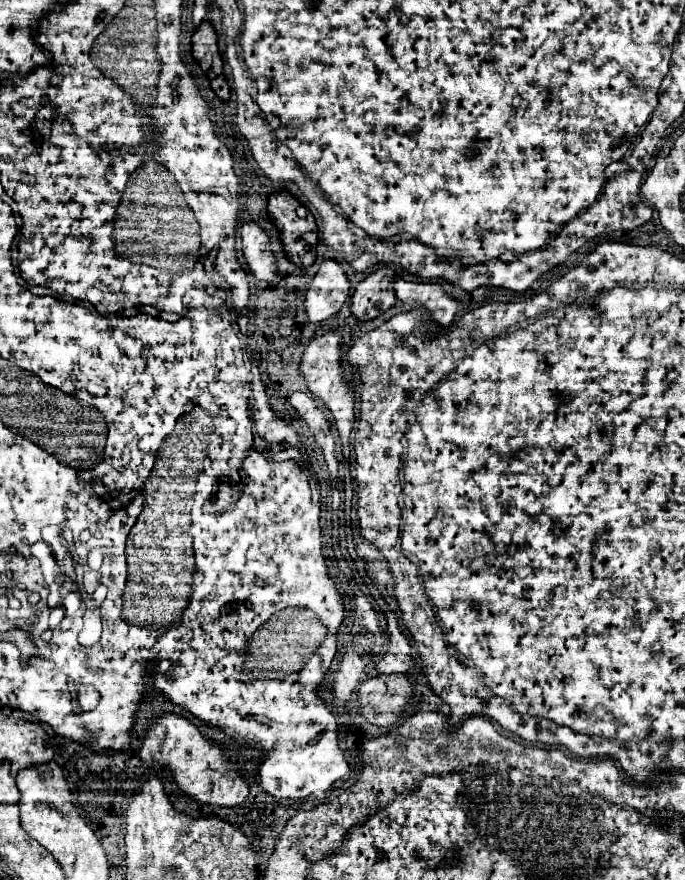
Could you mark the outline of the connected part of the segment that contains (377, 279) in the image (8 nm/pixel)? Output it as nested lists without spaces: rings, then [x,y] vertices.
[[[379,268],[371,272],[363,282],[357,284],[351,296],[351,314],[357,320],[373,320],[379,314],[387,312],[397,304],[393,294],[395,274],[387,268]]]

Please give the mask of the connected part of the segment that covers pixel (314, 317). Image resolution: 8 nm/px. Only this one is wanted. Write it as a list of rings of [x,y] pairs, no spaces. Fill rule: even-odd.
[[[335,260],[321,262],[305,294],[305,312],[309,322],[317,324],[335,316],[349,298],[349,280],[343,266]]]

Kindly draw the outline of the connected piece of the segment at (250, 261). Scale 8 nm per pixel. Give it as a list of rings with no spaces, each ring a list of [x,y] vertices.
[[[255,222],[241,226],[241,252],[249,272],[255,274],[257,280],[273,280],[277,276],[275,258],[269,250],[269,236]]]

